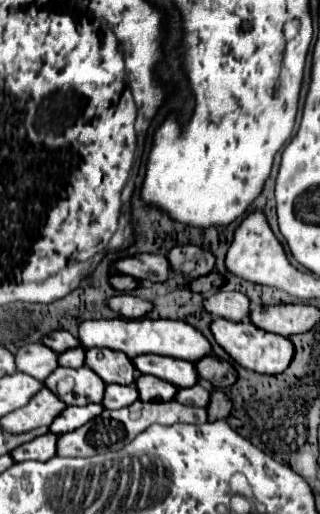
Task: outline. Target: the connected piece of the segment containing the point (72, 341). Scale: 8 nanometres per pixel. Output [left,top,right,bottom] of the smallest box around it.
[42,330,80,354]

